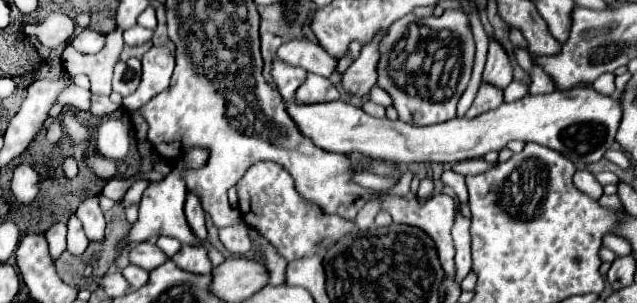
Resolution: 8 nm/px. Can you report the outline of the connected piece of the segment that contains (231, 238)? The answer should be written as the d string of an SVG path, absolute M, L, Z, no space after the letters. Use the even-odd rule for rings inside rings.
M244 223L222 227L220 229L220 241L234 255L244 255L252 249L252 243L248 237L248 227Z

